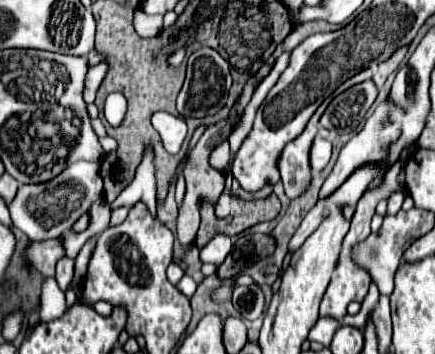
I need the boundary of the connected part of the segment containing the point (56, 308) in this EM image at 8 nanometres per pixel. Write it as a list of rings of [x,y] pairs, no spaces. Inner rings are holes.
[[[46,277],[44,283],[42,283],[42,311],[40,311],[40,317],[42,321],[54,321],[58,317],[64,315],[66,311],[66,299],[64,299],[64,293],[62,289],[58,287],[56,279],[54,277]]]

